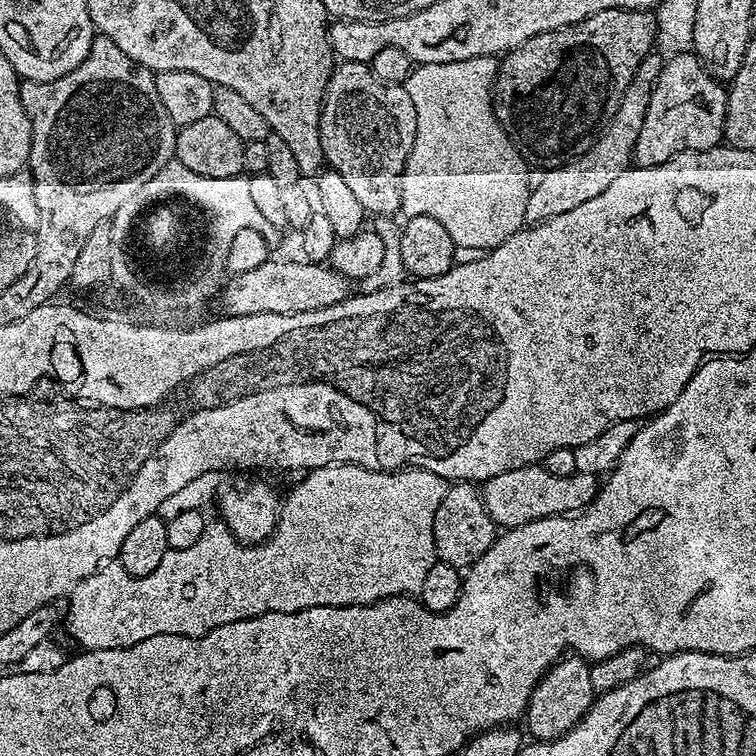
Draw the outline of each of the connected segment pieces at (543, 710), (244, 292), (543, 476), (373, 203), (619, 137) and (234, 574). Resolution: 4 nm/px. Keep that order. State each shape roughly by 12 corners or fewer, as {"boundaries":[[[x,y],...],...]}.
{"boundaries":[[[565,655],[526,713],[529,737],[566,735],[593,699],[589,661]],[[269,258],[235,273],[225,316],[298,314],[347,300],[323,263]],[[527,464],[483,481],[480,497],[507,530],[580,512],[598,476]],[[368,64],[333,67],[327,167],[365,213],[400,212],[414,102]],[[647,56],[592,145],[539,173],[525,225],[566,214],[630,167],[664,60]],[[314,468],[67,597],[85,649],[419,589],[446,482]]]}

